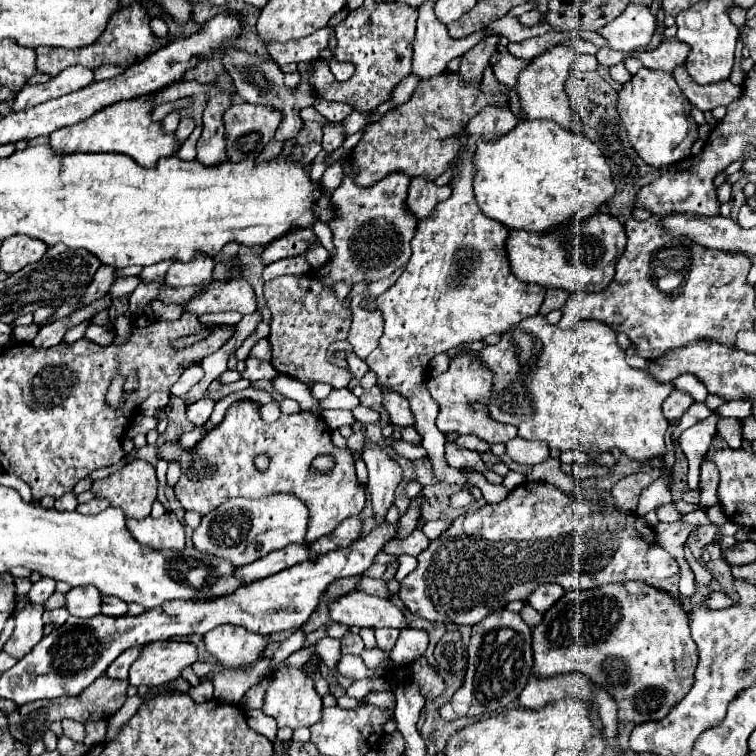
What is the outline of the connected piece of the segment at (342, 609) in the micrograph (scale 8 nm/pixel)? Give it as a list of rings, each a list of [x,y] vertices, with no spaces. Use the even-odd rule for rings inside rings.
[[[355,589],[345,597],[327,603],[329,617],[337,623],[359,627],[407,627],[403,613],[389,601]]]

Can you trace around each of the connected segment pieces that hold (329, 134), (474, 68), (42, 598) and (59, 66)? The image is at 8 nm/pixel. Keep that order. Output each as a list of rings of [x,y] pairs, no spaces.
[[[323,127],[323,151],[331,153],[343,143],[343,129],[341,127]]]
[[[491,35],[483,39],[481,43],[477,43],[473,49],[469,49],[469,53],[461,57],[461,67],[457,73],[465,81],[465,85],[469,85],[469,81],[481,81],[483,69],[487,67],[489,57],[497,49],[497,43],[499,43],[499,37]]]
[[[41,577],[37,583],[31,585],[31,591],[29,591],[29,601],[31,603],[39,603],[43,605],[47,601],[47,597],[55,591],[55,581],[49,579],[49,577]]]
[[[135,1],[129,7],[117,9],[117,13],[113,13],[113,17],[109,19],[109,25],[105,27],[105,33],[101,33],[101,37],[93,45],[87,45],[87,49],[45,49],[45,47],[35,49],[37,51],[37,69],[41,73],[49,73],[53,77],[71,65],[85,65],[89,69],[97,69],[101,65],[111,63],[121,69],[127,69],[135,61],[141,61],[141,57],[169,45],[171,39],[173,37],[157,37],[151,31],[149,15],[147,15],[145,7]]]

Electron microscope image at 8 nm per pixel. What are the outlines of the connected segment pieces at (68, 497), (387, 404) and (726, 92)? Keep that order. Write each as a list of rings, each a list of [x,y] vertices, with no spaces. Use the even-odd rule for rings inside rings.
[[[65,493],[61,499],[55,501],[55,507],[61,511],[73,511],[77,507],[77,499],[73,493]]]
[[[381,389],[383,393],[383,407],[387,409],[391,423],[395,425],[413,425],[413,413],[409,409],[409,401],[405,401],[405,397],[401,397],[401,393],[393,393],[391,389]]]
[[[681,65],[677,71],[673,71],[673,77],[675,77],[677,85],[683,89],[683,95],[701,111],[711,111],[719,105],[729,105],[729,103],[737,101],[743,93],[743,89],[733,85],[731,81],[715,83],[715,85],[691,83],[691,77],[687,75],[685,67],[681,67]]]

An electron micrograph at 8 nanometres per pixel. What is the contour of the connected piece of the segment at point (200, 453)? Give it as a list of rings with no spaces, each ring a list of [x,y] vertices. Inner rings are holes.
[[[239,399],[227,409],[223,421],[215,429],[211,429],[199,445],[195,445],[189,451],[181,451],[179,447],[169,447],[169,443],[165,443],[159,451],[159,457],[163,457],[167,461],[179,461],[181,463],[181,479],[175,485],[175,495],[187,511],[197,511],[201,515],[207,515],[213,509],[217,509],[227,497],[255,497],[257,499],[257,497],[267,497],[273,493],[297,495],[299,499],[305,501],[305,505],[311,511],[305,543],[311,543],[311,541],[331,533],[343,519],[359,515],[363,505],[365,505],[365,487],[357,481],[353,453],[349,449],[337,449],[331,443],[331,431],[327,427],[327,423],[319,415],[305,413],[305,411],[295,413],[295,415],[281,415],[279,421],[267,423],[261,419],[259,407],[251,399]],[[259,453],[271,455],[271,467],[265,473],[257,471],[253,465],[253,459]],[[321,453],[329,453],[335,457],[335,469],[333,471],[329,471],[329,473],[311,471],[311,461]]]

